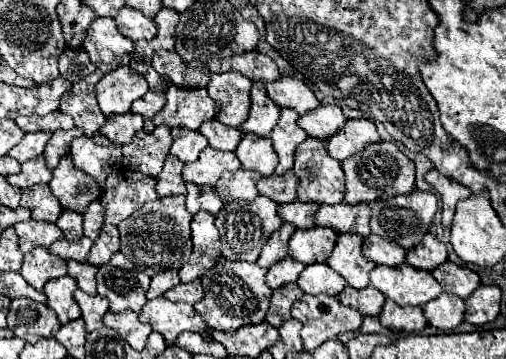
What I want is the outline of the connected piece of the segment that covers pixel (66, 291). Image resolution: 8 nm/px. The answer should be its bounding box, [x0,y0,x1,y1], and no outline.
[43,275,81,325]

